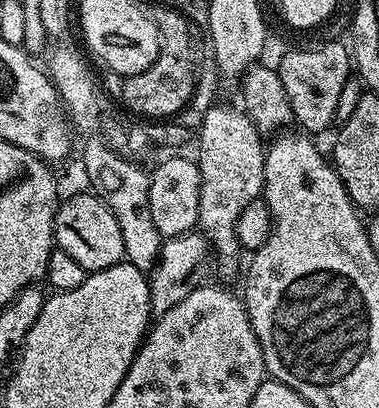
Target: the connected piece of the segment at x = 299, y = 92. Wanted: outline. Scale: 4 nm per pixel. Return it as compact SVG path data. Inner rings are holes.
M330 41L327 45L318 45L315 49L294 49L282 57L282 62L276 65L280 75L280 83L284 83L284 92L288 95L288 103L292 103L294 121L297 122L307 134L322 133L329 125L335 124L336 103L340 100L340 91L344 83L352 77L352 58L349 48L338 41Z

